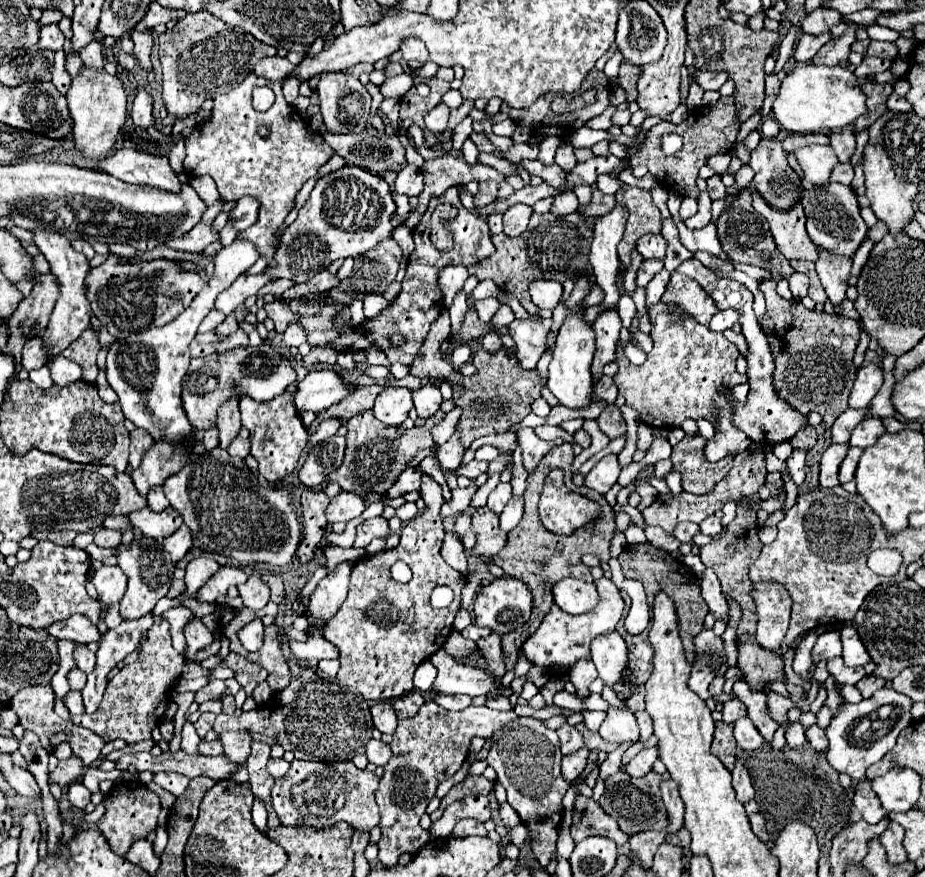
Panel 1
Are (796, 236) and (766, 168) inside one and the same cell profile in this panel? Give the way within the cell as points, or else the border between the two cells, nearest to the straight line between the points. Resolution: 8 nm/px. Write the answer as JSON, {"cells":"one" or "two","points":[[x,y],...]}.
{"cells":"two","points":[[751,185],[763,197],[766,204],[778,212],[789,212],[789,209],[792,209],[798,202],[801,202]]}

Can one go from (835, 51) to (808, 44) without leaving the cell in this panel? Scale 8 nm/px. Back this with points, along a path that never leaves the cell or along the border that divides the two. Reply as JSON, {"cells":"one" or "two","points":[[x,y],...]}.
{"cells":"two","points":[[808,63],[819,52],[819,49],[821,49],[823,45],[829,44],[829,41],[831,41],[832,38]]}

